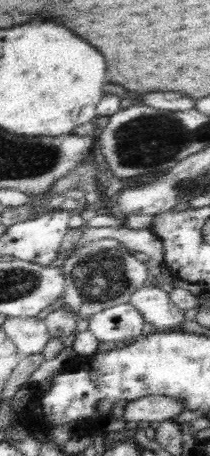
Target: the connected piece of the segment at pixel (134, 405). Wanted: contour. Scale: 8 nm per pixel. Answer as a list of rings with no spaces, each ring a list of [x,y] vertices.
[[[158,394],[128,401],[123,412],[123,420],[129,426],[138,422],[157,425],[176,416],[186,417],[186,410],[181,402]]]

